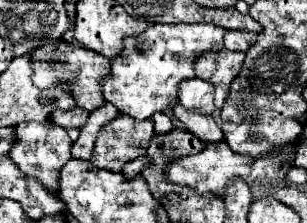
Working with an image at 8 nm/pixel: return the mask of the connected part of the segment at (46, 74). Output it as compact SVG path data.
M64 39L56 41L56 43L48 43L42 49L34 49L30 55L32 55L32 61L30 61L32 63L32 83L38 89L68 85L76 105L80 105L82 109L94 111L96 107L104 105L104 97L102 97L102 89L100 89L100 77L108 75L110 59L106 59L104 55L92 53L90 49L82 49L78 45L66 43Z

